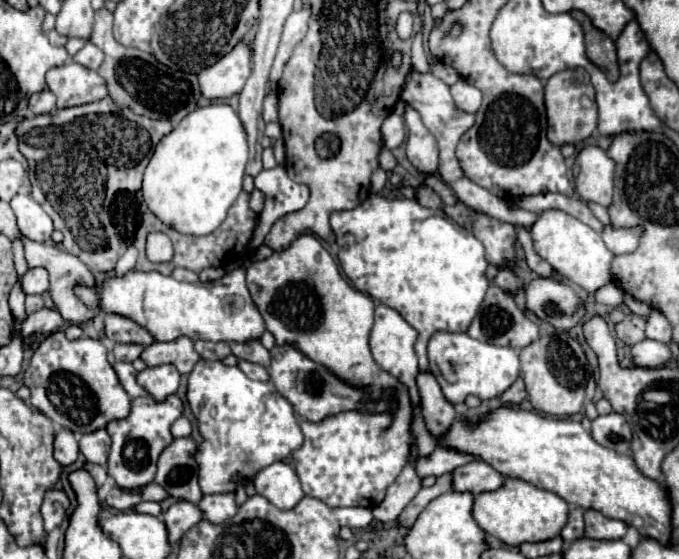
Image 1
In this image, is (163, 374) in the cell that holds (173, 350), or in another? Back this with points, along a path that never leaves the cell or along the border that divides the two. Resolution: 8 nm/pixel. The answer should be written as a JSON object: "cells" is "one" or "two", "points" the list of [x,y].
{"cells":"two","points":[[147,366],[157,367],[158,365],[172,364],[174,365],[174,367],[176,367],[176,369],[178,369],[178,371],[183,376]]}

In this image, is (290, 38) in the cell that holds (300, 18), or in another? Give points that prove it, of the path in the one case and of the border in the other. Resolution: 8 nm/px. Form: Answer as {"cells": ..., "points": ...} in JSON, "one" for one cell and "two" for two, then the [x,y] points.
{"cells":"one","points":[[294,28]]}

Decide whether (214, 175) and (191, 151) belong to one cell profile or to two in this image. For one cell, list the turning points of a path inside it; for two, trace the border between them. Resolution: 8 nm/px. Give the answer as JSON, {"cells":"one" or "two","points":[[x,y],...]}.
{"cells":"one","points":[[214,168]]}

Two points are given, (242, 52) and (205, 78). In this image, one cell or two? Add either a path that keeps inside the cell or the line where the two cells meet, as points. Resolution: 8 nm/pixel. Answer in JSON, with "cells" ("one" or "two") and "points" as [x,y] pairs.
{"cells":"one","points":[[223,67]]}

